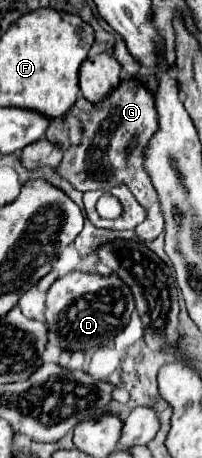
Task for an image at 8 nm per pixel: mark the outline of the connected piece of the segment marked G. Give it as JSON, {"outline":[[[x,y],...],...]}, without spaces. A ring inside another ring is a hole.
{"outline":[[[131,78],[119,84],[119,88],[105,100],[91,104],[83,96],[73,104],[69,114],[53,118],[47,128],[47,140],[61,144],[63,160],[57,166],[59,174],[65,176],[77,190],[111,190],[117,184],[127,184],[137,202],[145,208],[147,220],[141,222],[135,232],[141,240],[155,240],[163,232],[163,214],[157,202],[157,192],[151,184],[149,174],[143,170],[143,148],[157,130],[157,112],[151,92],[139,80]],[[137,136],[137,148],[127,156],[125,148],[129,140]],[[71,142],[91,142],[97,148],[71,150]]]}

